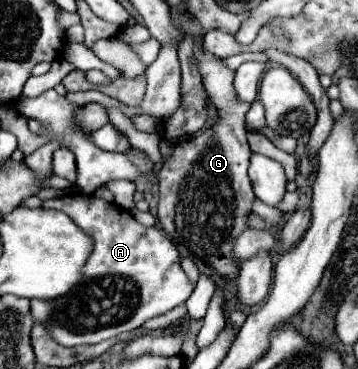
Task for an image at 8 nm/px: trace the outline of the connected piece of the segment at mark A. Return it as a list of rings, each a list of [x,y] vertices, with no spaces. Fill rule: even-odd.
[[[63,195],[57,199],[43,201],[45,209],[57,209],[67,213],[81,229],[85,229],[95,239],[95,249],[85,263],[85,277],[81,283],[77,283],[65,297],[59,297],[57,301],[37,301],[31,299],[31,313],[37,323],[45,323],[51,337],[61,345],[93,345],[101,343],[109,337],[115,337],[125,331],[133,331],[141,327],[147,319],[167,313],[169,309],[177,307],[179,303],[185,303],[189,295],[193,293],[195,285],[189,281],[185,271],[181,269],[179,251],[173,245],[173,241],[159,231],[157,227],[143,227],[133,219],[131,213],[125,209],[119,209],[113,203],[107,203],[95,195]]]

